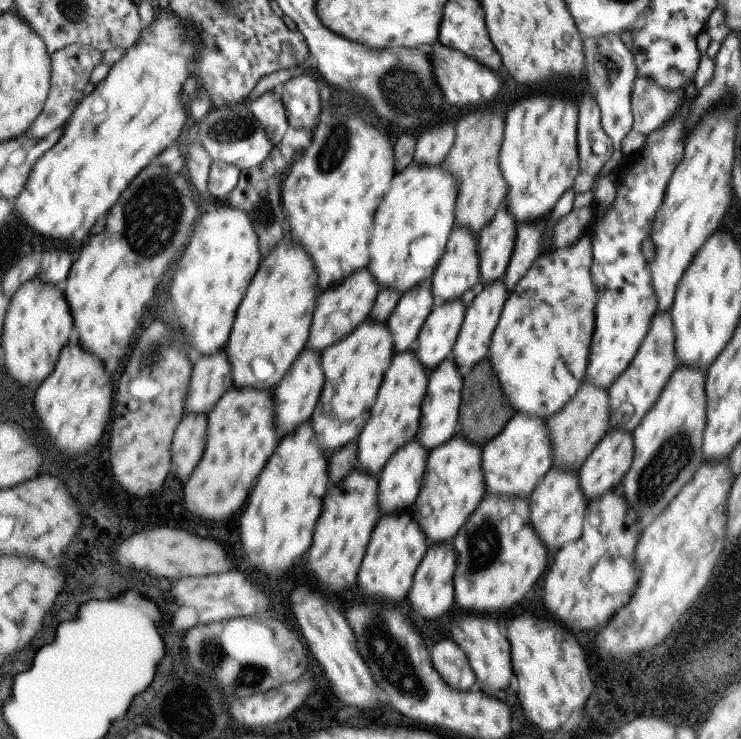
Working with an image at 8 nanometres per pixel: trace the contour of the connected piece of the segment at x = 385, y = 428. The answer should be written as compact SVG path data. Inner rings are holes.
M414 350L397 353L386 373L379 392L377 404L373 408L373 416L359 438L359 462L361 470L379 476L383 473L389 460L409 442L415 441L419 433L422 420L422 405L428 392L430 383L429 372L420 364Z

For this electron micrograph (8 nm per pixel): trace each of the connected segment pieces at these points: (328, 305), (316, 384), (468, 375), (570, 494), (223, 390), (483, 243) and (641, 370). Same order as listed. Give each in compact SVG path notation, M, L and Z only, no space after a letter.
M369 270L359 272L359 276L353 276L351 280L343 280L343 283L337 284L335 288L331 286L319 298L319 308L315 312L315 324L307 348L323 352L329 346L345 340L355 328L359 328L372 316L380 290L379 282L369 274Z
M311 350L303 352L303 360L299 360L299 364L295 364L295 368L291 368L291 376L287 376L287 380L283 380L283 384L279 384L279 388L275 388L279 430L283 430L285 434L291 434L313 416L313 412L319 404L319 398L321 398L323 384L325 384L325 374L321 368L321 356Z
M489 358L483 360L473 370L465 373L464 388L462 395L462 413L460 416L460 432L465 434L467 440L473 444L479 444L479 447L485 447L489 440L496 438L505 428L507 422L514 419L515 412L511 402L507 402L499 380L497 380Z
M553 468L530 497L530 524L538 538L551 552L561 550L567 542L578 540L583 535L584 520L589 501L580 486L579 471L568 472Z
M226 350L201 356L194 364L186 414L211 413L231 388L234 388L232 369Z
M507 206L500 208L495 214L495 218L491 220L491 224L486 226L479 234L478 258L481 258L479 270L481 270L481 284L493 284L497 280L501 280L506 275L507 269L511 264L511 258L515 254L515 246L517 246L519 222L515 220L515 216L509 212Z
M670 311L655 316L638 356L630 368L610 387L611 429L633 433L658 404L662 393L680 364L676 356L676 335Z

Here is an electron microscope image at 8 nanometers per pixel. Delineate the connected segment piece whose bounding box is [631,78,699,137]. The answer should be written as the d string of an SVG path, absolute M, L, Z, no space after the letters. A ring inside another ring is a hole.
M638 78L632 96L631 129L645 137L651 135L651 132L663 128L669 120L673 120L679 114L681 106L689 100L695 100L698 93L695 82L671 92L649 78Z

